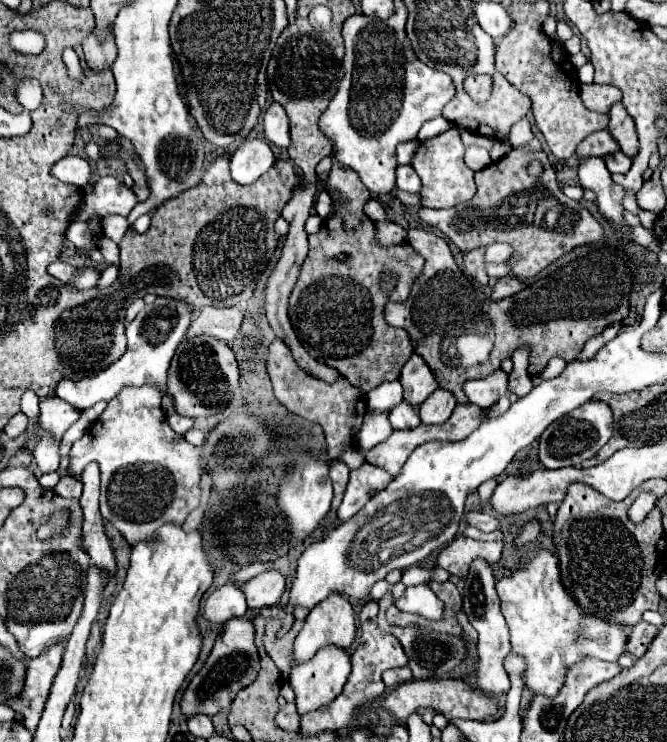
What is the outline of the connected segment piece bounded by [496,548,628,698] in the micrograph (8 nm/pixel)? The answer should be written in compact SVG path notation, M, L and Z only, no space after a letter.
M538 550L522 568L516 572L500 578L496 582L496 592L502 600L502 614L506 618L508 630L510 630L510 640L512 640L512 652L522 656L526 660L526 670L522 672L524 680L524 690L530 696L542 694L542 696L556 696L566 680L568 670L582 662L586 656L598 658L598 660L618 660L626 652L626 642L628 642L628 630L622 624L608 622L606 618L600 618L596 614L586 612L576 598L564 588L562 584L562 574L560 574L560 560L556 552L550 550Z

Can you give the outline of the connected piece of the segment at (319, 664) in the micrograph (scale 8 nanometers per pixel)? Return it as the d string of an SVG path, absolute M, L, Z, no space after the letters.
M334 644L320 648L312 660L294 666L290 672L290 684L296 692L298 712L306 714L306 712L316 710L324 704L330 704L330 700L334 700L342 692L342 688L350 676L350 670L352 670L352 658L348 654L348 650L334 646Z

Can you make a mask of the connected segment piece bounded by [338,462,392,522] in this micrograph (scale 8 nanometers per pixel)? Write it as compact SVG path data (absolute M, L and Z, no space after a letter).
M364 462L360 468L350 472L350 482L344 492L344 500L338 508L338 520L352 518L376 492L384 490L392 482L392 476L370 462Z

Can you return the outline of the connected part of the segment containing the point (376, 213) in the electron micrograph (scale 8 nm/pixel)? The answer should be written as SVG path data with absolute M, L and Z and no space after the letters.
M370 200L370 202L364 206L364 212L366 212L374 222L384 222L384 220L388 220L386 210L382 208L382 204L380 204L378 200Z

